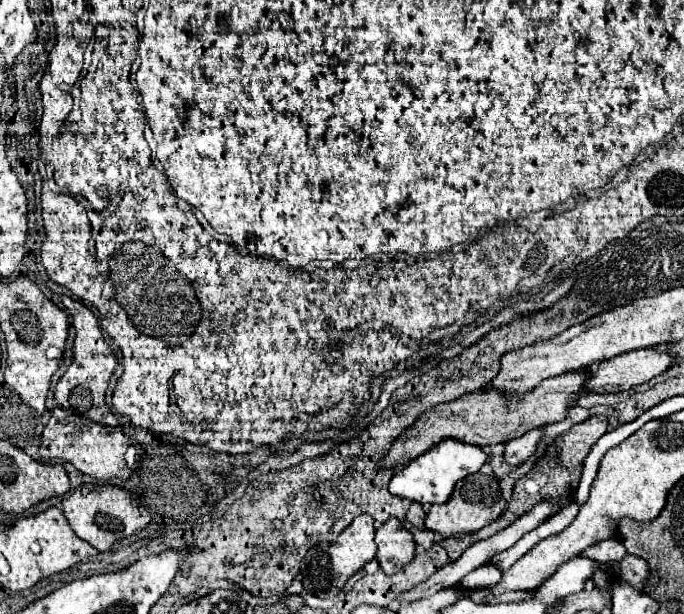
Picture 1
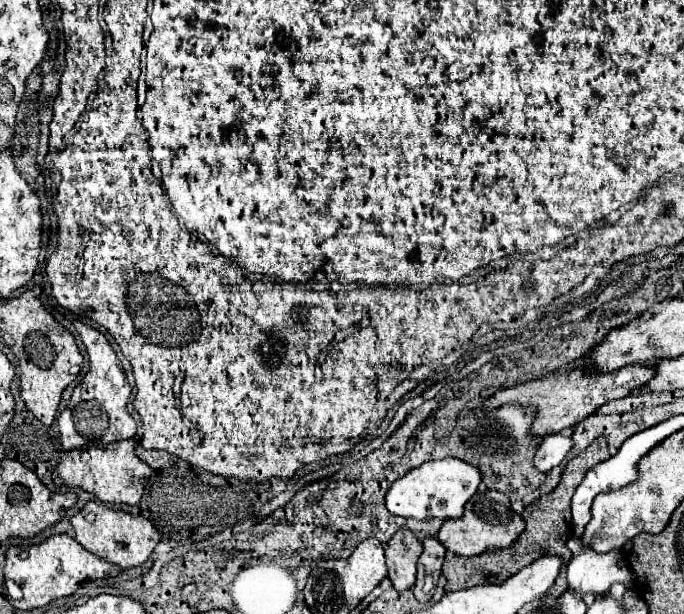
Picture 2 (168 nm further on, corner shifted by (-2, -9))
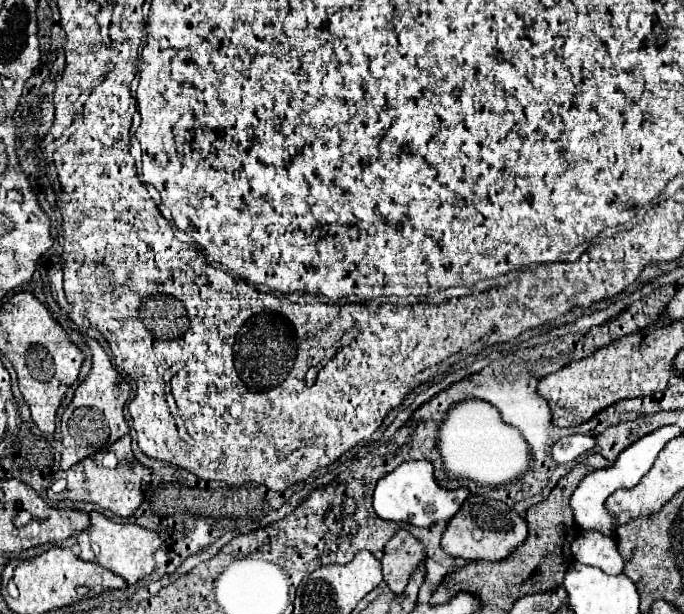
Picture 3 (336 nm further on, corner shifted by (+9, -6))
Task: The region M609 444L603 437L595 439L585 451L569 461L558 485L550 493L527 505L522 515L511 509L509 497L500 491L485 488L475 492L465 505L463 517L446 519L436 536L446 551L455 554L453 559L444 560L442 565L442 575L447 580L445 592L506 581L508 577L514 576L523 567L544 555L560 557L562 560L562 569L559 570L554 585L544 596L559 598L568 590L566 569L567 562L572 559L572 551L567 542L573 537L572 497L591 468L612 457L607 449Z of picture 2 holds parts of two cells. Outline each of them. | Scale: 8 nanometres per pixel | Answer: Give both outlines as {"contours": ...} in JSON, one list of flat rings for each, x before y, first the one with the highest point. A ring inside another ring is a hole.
{"contours":[[[603,437,595,439,585,451,569,461,558,485,553,488,550,493,543,495,543,497,525,507,525,511,522,512,526,525,525,530,511,547,508,547,508,549,488,551,481,555,474,555,474,557,455,556,453,559,444,560,442,575,444,575,447,580,444,589,445,592,460,591,481,584,506,581,508,577,514,576,521,571,523,567,526,567,529,563,532,563,544,555,560,557,560,560,562,560,562,569,559,570,559,575,557,579,555,579,554,585,545,592,544,596,559,598,562,593,568,590,566,569,567,562,572,559,572,551,570,551,567,546,567,542,573,537,572,497,591,468,601,464,602,461,607,461,609,457,612,457,609,453,609,449,607,449,609,444,610,443]],[[489,488,481,489,475,492,475,495,467,501,464,508,464,515,460,519,446,519,443,522,441,530,438,531,436,539,444,545,446,551,451,551,455,556,474,557,492,550,508,549,511,547,525,530,525,520,522,515,518,515,511,509,509,497,500,491,491,490]]]}

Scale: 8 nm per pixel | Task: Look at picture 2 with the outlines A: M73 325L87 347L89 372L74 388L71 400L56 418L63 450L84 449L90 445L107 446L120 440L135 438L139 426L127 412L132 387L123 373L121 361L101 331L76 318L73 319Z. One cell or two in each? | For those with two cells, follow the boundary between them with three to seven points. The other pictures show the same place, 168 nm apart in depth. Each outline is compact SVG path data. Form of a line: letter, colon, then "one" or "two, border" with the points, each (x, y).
A: one

